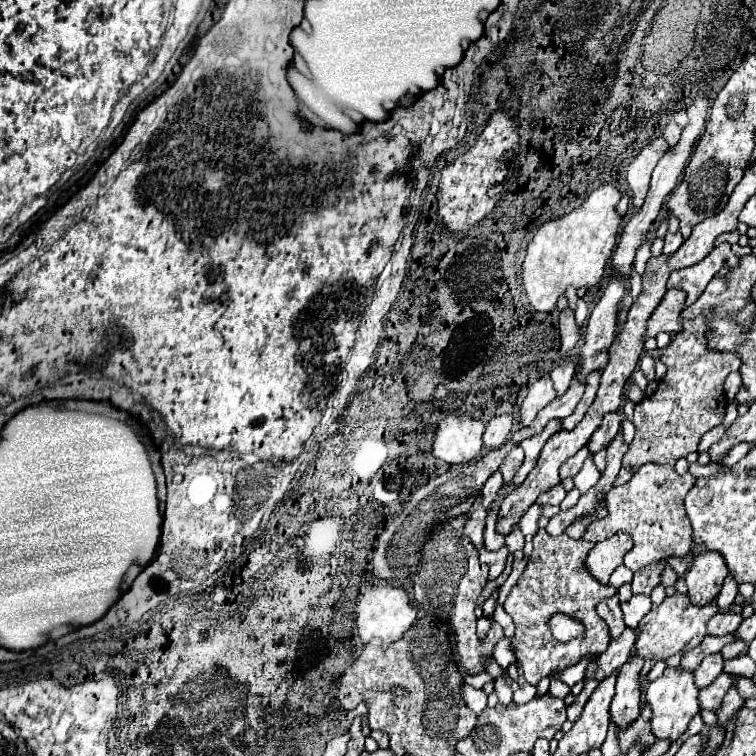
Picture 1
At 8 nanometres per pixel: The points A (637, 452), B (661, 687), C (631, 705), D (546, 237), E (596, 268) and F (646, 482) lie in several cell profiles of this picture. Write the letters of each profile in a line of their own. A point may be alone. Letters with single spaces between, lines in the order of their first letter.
A
B
C
D E
F

